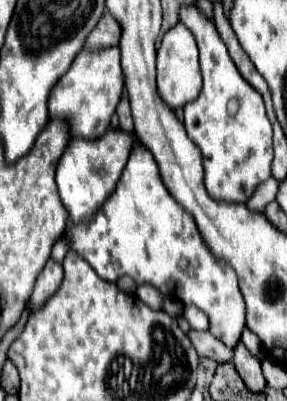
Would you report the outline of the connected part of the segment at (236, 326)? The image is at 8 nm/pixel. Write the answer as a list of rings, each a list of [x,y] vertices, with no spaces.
[[[135,145],[129,157],[129,165],[125,165],[117,189],[107,197],[105,205],[97,209],[93,221],[89,225],[73,225],[71,227],[71,249],[79,253],[89,265],[97,271],[97,275],[105,281],[115,283],[119,277],[131,277],[137,285],[151,285],[161,295],[175,295],[183,305],[195,305],[209,319],[209,331],[219,337],[227,347],[235,349],[245,329],[245,303],[241,299],[237,287],[237,275],[233,267],[225,265],[225,261],[217,261],[209,249],[205,249],[205,241],[201,241],[201,233],[197,233],[197,225],[193,225],[193,217],[169,197],[165,189],[157,163],[153,155],[143,147]]]

